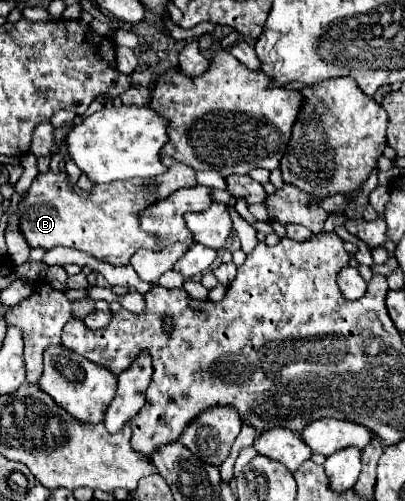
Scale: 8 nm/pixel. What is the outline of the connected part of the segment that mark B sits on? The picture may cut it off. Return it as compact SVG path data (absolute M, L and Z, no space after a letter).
M49 170L33 180L21 204L19 222L31 248L51 250L53 246L67 246L83 250L111 266L123 266L129 264L139 248L155 250L155 238L139 230L139 214L157 200L153 178L95 184L89 192L81 192L69 186L65 172L55 174Z

